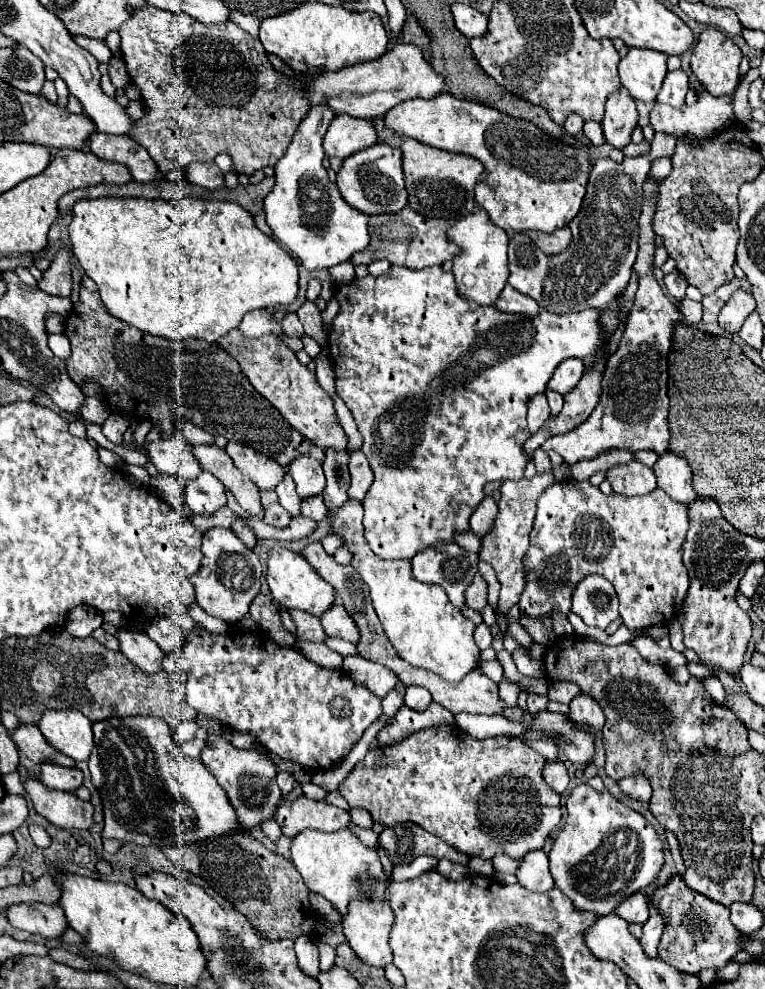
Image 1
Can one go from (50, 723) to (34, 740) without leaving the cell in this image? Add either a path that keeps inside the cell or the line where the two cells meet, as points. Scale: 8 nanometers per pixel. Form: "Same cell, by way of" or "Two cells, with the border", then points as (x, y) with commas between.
Two cells, with the border (39, 725), (45, 740), (53, 748), (66, 754), (76, 763)

